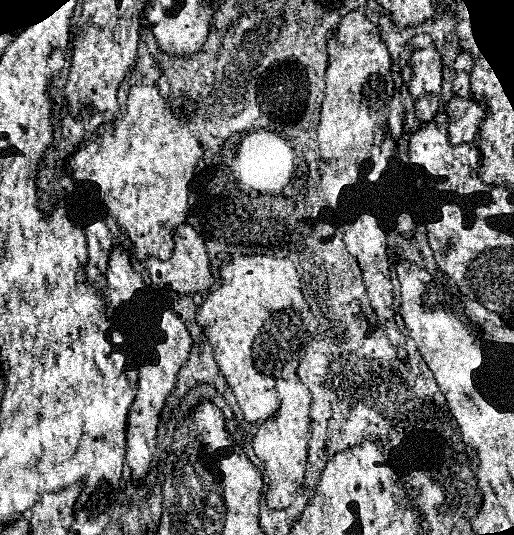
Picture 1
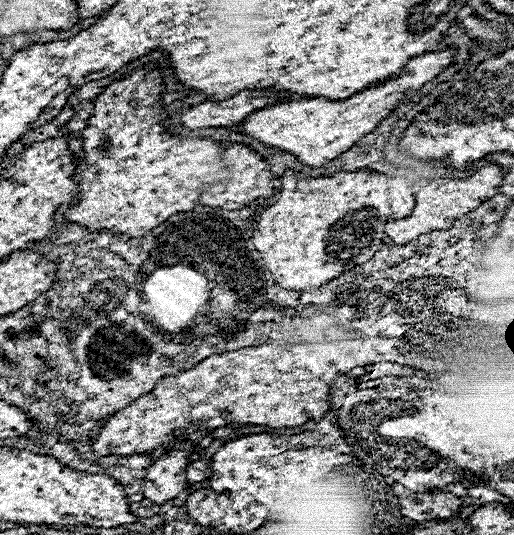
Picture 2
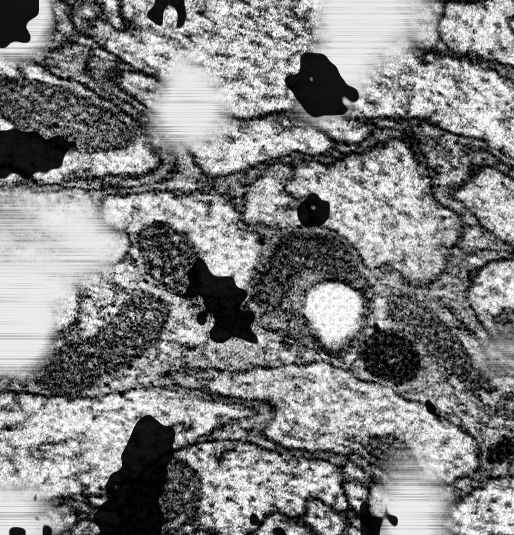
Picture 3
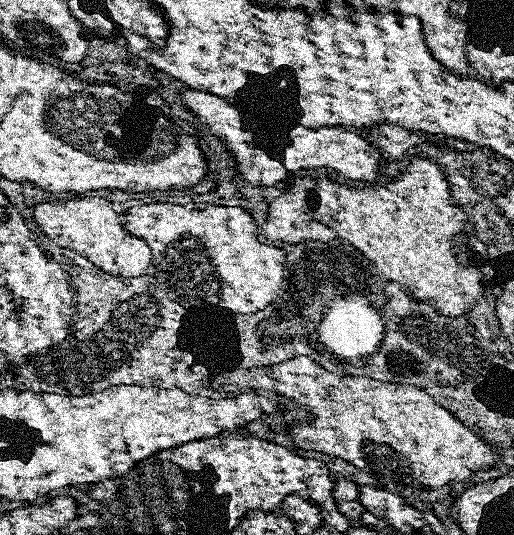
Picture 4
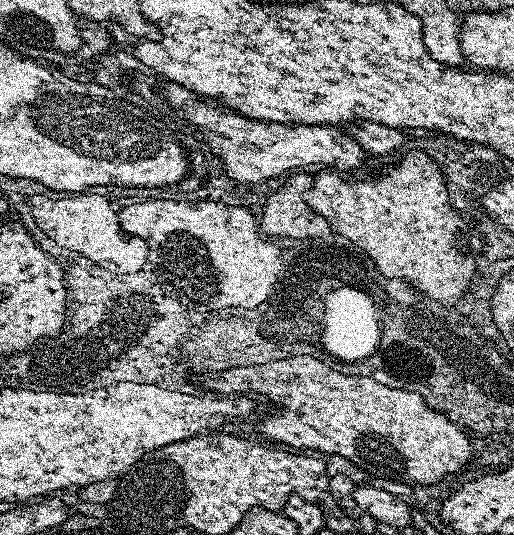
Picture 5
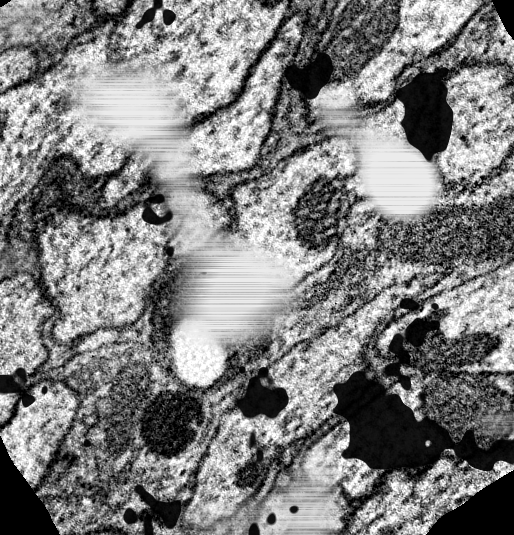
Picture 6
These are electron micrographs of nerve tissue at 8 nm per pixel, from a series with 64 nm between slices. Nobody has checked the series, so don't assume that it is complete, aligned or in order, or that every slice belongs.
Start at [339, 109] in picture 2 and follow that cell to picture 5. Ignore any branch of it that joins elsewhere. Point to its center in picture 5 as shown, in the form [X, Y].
[257, 152]

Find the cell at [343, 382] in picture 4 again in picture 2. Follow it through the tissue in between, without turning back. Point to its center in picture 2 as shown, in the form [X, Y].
[281, 386]

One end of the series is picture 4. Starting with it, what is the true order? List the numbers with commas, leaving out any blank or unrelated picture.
4, 5, 3, 1, 6, 2

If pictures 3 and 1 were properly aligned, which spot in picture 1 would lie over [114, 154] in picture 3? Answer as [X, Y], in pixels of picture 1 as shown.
[208, 426]

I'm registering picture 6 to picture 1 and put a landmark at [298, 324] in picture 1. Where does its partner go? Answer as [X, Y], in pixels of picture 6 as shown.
[323, 248]

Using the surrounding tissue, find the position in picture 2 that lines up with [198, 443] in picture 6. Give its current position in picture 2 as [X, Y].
[131, 382]

